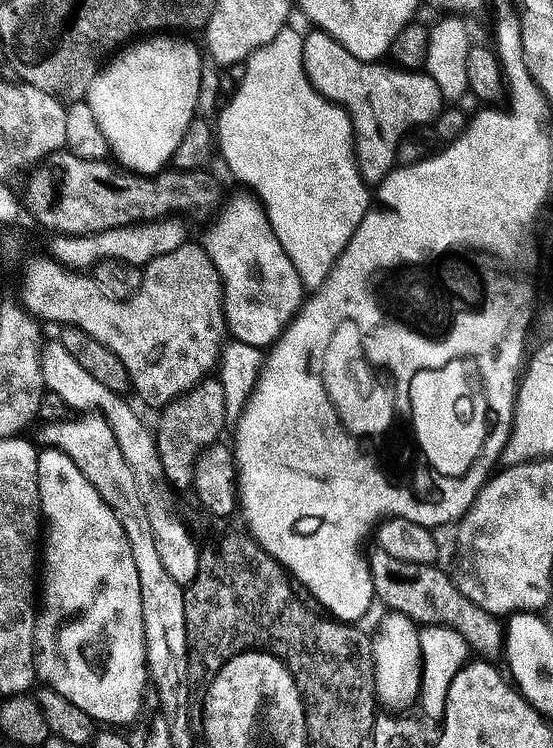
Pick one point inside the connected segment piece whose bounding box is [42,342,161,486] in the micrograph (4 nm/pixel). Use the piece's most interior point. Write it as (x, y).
(82, 393)

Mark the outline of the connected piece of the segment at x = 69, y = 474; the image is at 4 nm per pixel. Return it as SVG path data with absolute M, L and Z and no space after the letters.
M41 451L38 478L40 511L46 521L46 539L42 544L42 596L48 599L54 611L76 614L61 630L56 645L45 652L43 649L39 657L38 668L43 673L43 683L64 698L70 698L74 706L86 710L97 725L127 729L127 724L139 718L144 708L144 695L150 692L142 590L138 586L138 566L134 566L130 542L126 542L126 534L110 506L66 454Z

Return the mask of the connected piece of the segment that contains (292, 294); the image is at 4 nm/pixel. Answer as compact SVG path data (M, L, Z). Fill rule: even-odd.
M244 195L248 196L236 196L219 209L220 217L209 226L208 233L202 239L202 247L214 262L224 284L224 315L228 317L231 339L246 346L268 350L300 315L300 309L306 303L306 289L298 270L294 270L294 262L290 262L286 250L282 250L282 242L278 242L264 205L255 195Z

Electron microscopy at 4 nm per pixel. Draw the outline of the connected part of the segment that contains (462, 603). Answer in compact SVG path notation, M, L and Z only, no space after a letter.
M377 549L369 557L369 568L374 582L376 597L379 603L386 605L389 611L403 614L411 618L417 625L433 628L450 628L462 634L469 649L476 652L477 657L488 662L501 659L504 650L506 628L497 617L482 610L456 585L455 579L448 576L439 566L417 565L400 562L382 549Z

